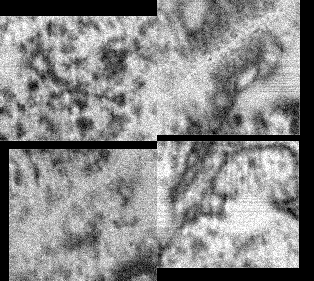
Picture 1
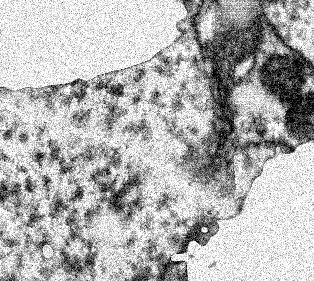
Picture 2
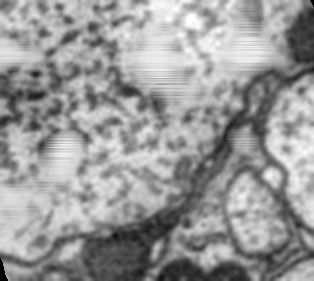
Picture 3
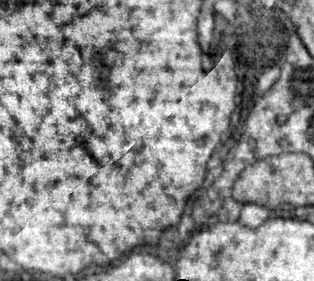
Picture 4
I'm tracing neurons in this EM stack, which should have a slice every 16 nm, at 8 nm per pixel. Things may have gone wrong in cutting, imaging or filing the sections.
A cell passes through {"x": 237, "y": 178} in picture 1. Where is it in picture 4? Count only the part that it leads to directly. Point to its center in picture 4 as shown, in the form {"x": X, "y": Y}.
{"x": 279, "y": 183}

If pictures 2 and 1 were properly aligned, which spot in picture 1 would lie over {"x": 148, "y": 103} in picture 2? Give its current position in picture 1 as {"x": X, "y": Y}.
{"x": 151, "y": 115}

